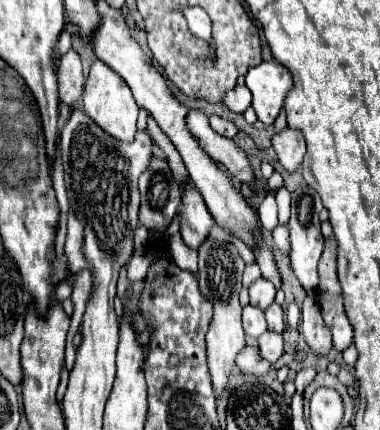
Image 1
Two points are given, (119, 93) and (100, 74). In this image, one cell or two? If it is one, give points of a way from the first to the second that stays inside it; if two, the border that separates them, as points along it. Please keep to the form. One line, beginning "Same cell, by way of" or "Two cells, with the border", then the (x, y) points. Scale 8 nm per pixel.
Same cell, by way of (112, 84)

